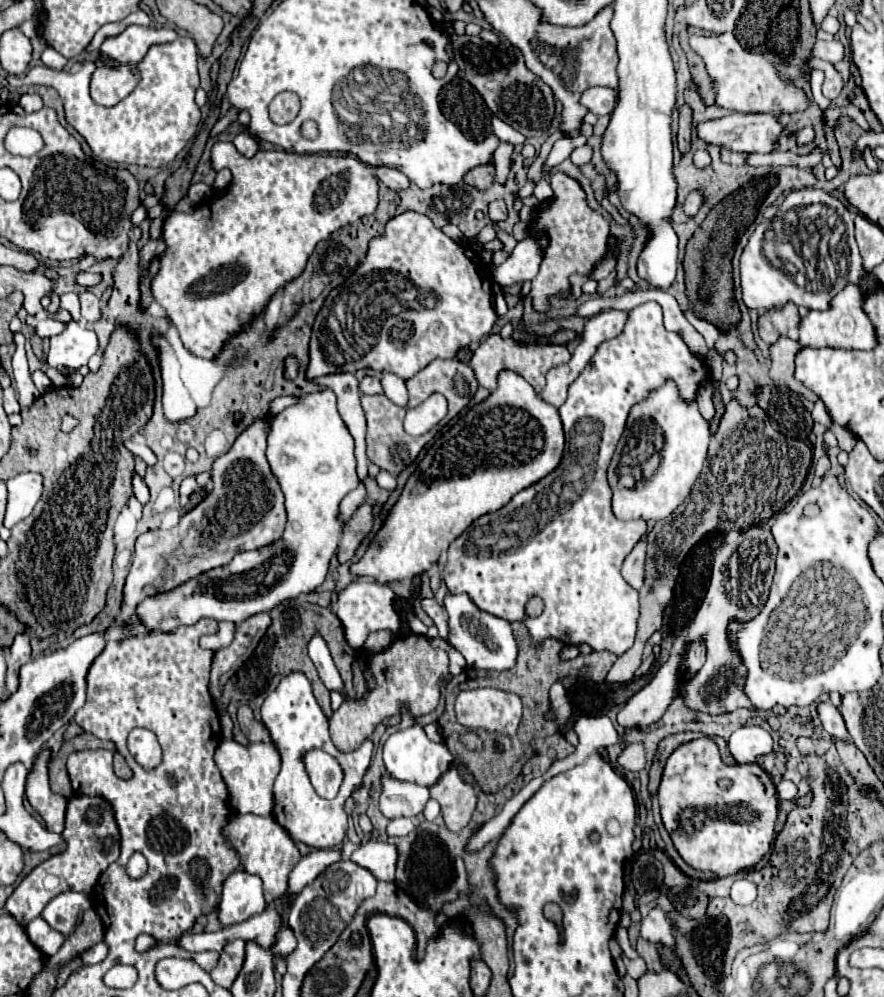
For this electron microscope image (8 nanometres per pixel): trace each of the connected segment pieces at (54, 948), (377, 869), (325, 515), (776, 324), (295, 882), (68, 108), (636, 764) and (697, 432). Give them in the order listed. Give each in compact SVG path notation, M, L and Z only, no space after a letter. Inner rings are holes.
M34 918L28 926L26 926L26 934L30 938L30 942L44 954L44 956L52 956L60 950L64 936L58 934L54 928L50 928L42 918Z
M370 838L354 850L350 860L368 868L376 876L376 880L392 882L398 862L398 848L380 838Z
M324 388L320 392L312 392L304 396L298 404L284 408L278 416L272 420L272 428L268 434L268 450L266 458L272 466L272 472L276 474L282 492L286 496L286 510L288 510L288 522L284 536L260 550L252 552L240 552L232 558L230 564L208 570L186 584L178 586L172 592L146 598L138 606L138 616L146 624L148 630L172 630L176 626L190 626L196 624L200 618L214 618L214 620L226 620L240 624L248 616L254 616L258 612L268 612L280 602L288 598L296 598L300 594L316 590L330 568L330 560L336 554L338 548L338 536L342 532L344 522L338 520L338 504L340 500L358 486L356 476L356 458L354 458L354 438L350 436L344 420L340 418L336 410L336 396L330 388Z
M786 304L782 310L768 310L758 318L760 338L768 344L778 342L780 336L786 336L790 330L798 328L800 316L794 304Z
M334 848L334 850L312 850L310 854L306 854L290 874L290 882L288 882L290 892L300 894L306 884L316 880L316 876L326 866L338 862L340 858L342 858L342 850L338 850L338 848Z
M190 36L178 38L170 44L160 44L152 46L144 60L138 64L140 70L140 84L138 88L126 96L120 104L114 108L104 108L92 102L90 92L88 92L88 82L90 74L94 70L94 62L80 62L74 64L68 72L64 70L52 70L48 66L34 66L26 72L24 84L40 84L40 86L54 86L64 102L64 112L66 112L66 122L88 142L92 148L92 154L96 158L108 160L108 162L122 162L122 164L136 164L136 166L152 166L160 168L170 164L176 154L188 144L190 138L194 138L198 124L200 124L200 108L194 102L194 92L200 86L198 80L198 68L196 68L196 58L198 58L198 48Z
M628 744L628 746L624 746L624 750L622 750L620 756L618 756L618 764L620 764L624 770L640 772L640 770L646 766L644 746L642 746L642 744Z
M666 382L662 388L650 392L644 402L640 402L632 408L625 432L618 443L612 464L608 468L614 516L618 520L654 520L654 522L660 520L660 516L670 516L682 504L682 500L690 494L692 484L696 482L698 474L702 472L706 452L708 452L708 442L710 442L710 430L708 430L708 424L702 420L696 402L692 406L684 404L682 398L678 396L678 388L674 382ZM642 420L652 420L656 426L662 428L662 434L664 434L662 462L650 480L636 482L636 486L628 488L624 482L620 482L620 476L618 476L620 456L622 456L622 450L624 450L628 438L632 436L634 424L638 424Z

